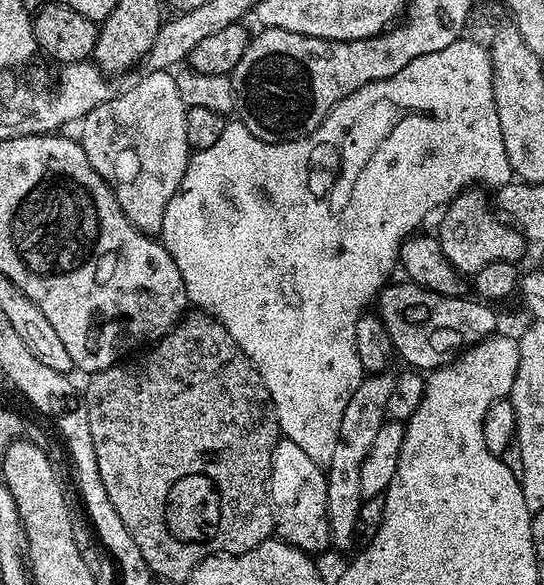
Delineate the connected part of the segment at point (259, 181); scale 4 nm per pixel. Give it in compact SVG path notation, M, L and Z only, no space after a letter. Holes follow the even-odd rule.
M459 38L449 44L449 48L441 48L441 52L417 56L417 60L405 64L401 72L380 82L365 84L357 92L345 96L345 100L338 102L327 113L323 123L304 138L292 142L257 140L257 136L253 136L253 132L249 132L249 128L245 128L242 122L228 121L217 144L196 150L188 157L185 176L181 176L181 184L173 200L169 200L169 208L165 210L161 241L173 256L177 272L181 272L181 280L185 280L188 303L192 307L199 306L195 308L210 314L223 326L249 361L259 362L257 370L263 370L261 378L267 378L267 386L271 386L271 402L275 406L282 437L293 440L293 444L298 444L312 460L324 468L329 460L333 460L333 451L337 449L337 432L341 432L341 416L345 416L345 404L349 404L349 396L357 392L365 377L363 365L357 356L357 320L368 309L367 301L370 298L372 301L388 285L390 278L387 277L391 269L396 269L399 247L403 245L404 231L399 231L398 224L391 222L391 202L397 213L408 214L411 218L423 218L430 210L438 211L446 207L452 198L464 190L478 186L500 188L512 181L511 165L505 156L505 144L501 136L501 120L497 120L491 55L484 43L482 46L479 42L470 42L469 38ZM363 146L375 146L368 152L367 158L363 158Z

